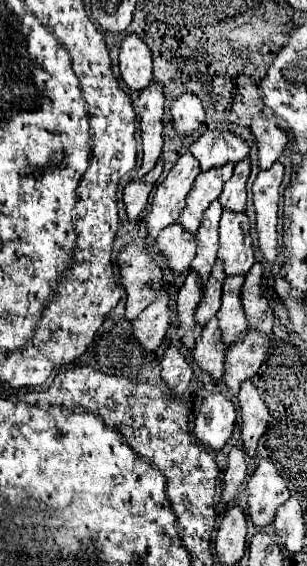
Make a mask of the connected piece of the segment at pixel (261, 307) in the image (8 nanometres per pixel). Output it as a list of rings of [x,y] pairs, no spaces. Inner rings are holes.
[[[255,263],[251,271],[245,275],[245,283],[241,287],[241,303],[249,321],[249,329],[271,335],[273,313],[269,301],[261,293],[261,277],[263,277],[263,267],[261,263]]]

